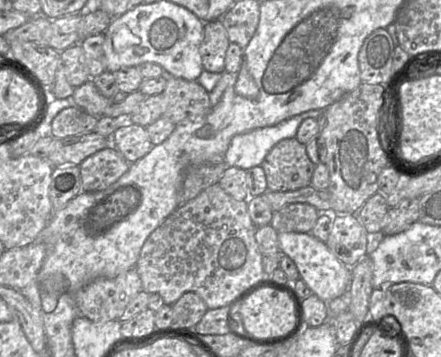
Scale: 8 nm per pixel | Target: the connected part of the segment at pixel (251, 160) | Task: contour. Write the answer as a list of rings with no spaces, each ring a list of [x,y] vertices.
[[[309,110],[277,125],[234,136],[224,155],[227,166],[248,170],[261,165],[267,154],[279,141],[296,137],[297,130],[305,119],[317,118],[324,110]]]

